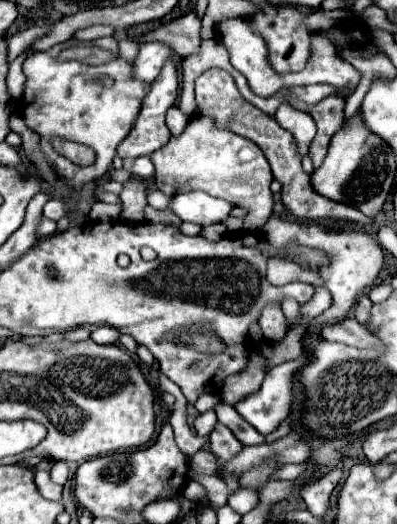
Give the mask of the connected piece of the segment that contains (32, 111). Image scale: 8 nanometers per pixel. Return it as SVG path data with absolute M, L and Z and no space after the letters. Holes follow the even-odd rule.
M113 36L97 38L93 42L79 42L79 40L71 38L63 44L53 46L51 50L33 54L23 64L23 70L27 74L25 94L23 94L23 102L25 102L23 118L25 118L27 126L33 128L41 136L41 148L43 148L45 156L49 158L49 162L53 164L53 168L57 170L57 174L73 188L79 188L87 182L93 182L95 178L105 176L111 170L111 160L115 156L119 142L129 134L133 120L137 118L137 110L141 108L141 96L145 96L145 92L149 92L149 84L137 84L137 80L129 80L129 64L119 56L117 40ZM75 44L77 46L81 46L81 44L99 46L103 50L113 52L115 58L111 62L99 64L99 66L81 64L77 60L59 62L57 60L59 52L65 48L71 48ZM103 76L115 78L115 84L109 88L103 86L101 84ZM57 136L91 146L97 152L97 160L91 166L75 166L71 160L59 156L53 150L51 140Z

